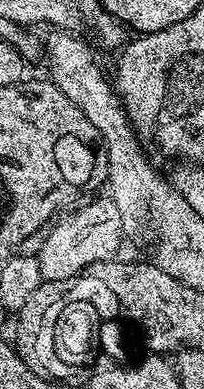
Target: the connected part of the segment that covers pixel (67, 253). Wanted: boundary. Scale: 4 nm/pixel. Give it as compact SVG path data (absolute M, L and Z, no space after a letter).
M102 197L80 208L75 215L60 219L50 227L48 241L44 241L44 249L36 257L43 280L64 281L73 275L83 274L94 263L104 263L117 256L114 254L122 243L124 228L120 209L116 209L109 197Z

